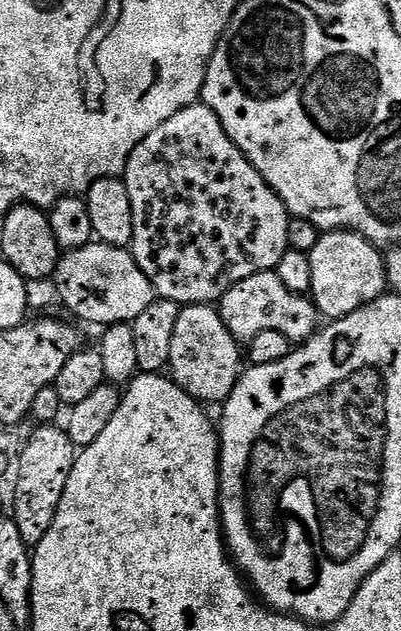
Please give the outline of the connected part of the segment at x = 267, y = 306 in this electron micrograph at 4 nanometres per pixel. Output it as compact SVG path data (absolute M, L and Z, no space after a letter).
M274 271L245 277L245 281L233 285L233 289L219 300L217 310L229 333L233 333L241 345L250 344L251 339L257 337L257 333L265 333L265 329L285 333L293 345L302 345L321 327L321 316L314 302L308 296L285 289L281 277L277 277Z

